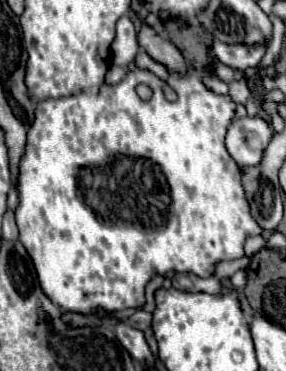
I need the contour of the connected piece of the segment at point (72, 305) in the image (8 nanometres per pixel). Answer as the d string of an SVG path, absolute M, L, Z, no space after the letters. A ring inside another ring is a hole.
M136 68L134 72L128 72L124 80L118 84L102 84L98 94L72 94L68 98L48 98L38 102L36 106L36 118L28 132L28 144L26 154L20 162L20 180L18 180L18 192L20 192L20 204L16 210L16 224L20 232L20 242L32 256L34 252L34 268L40 280L42 290L48 294L52 302L62 306L64 310L92 316L98 312L112 312L112 310L124 310L124 308L142 308L146 304L146 284L156 274L168 274L168 272L192 272L200 278L208 278L214 274L214 266L222 260L238 260L244 256L244 242L248 236L260 236L264 228L252 218L252 212L248 210L248 200L244 198L242 188L242 176L238 172L238 166L234 158L228 154L224 146L224 134L228 126L234 122L236 114L236 102L230 96L220 96L212 90L208 90L198 76L192 74L170 74L168 84L176 90L178 100L166 102L162 94L162 80L152 74L150 70ZM138 84L148 84L152 88L152 98L148 102L142 102L136 94Z

